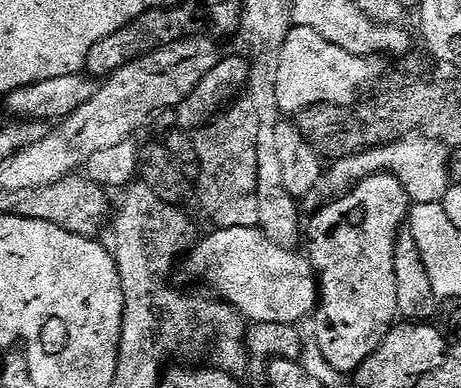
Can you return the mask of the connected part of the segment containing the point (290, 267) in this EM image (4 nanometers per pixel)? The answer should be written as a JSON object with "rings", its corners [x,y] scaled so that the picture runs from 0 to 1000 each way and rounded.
{"rings":[[[466,585],[458,608],[427,621],[401,662],[403,691],[430,722],[449,732],[466,765],[499,784],[527,820],[551,835],[633,835],[653,838],[653,825],[688,796],[694,745],[685,704],[662,657],[644,660],[638,639],[618,639],[590,624],[555,588]]]}

